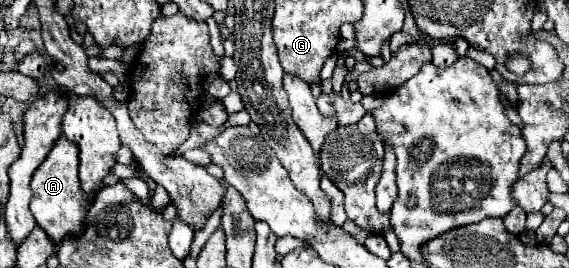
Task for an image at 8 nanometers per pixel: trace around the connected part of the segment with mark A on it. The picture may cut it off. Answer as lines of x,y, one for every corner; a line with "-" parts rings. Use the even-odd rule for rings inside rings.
60,136
56,140
46,160
36,168
30,180
30,190
30,212
36,224
48,234
50,240
54,240
54,244
60,244
64,236
80,236
80,232
84,232
84,220
90,200
82,192
78,178
78,148
70,140
66,140
66,136

